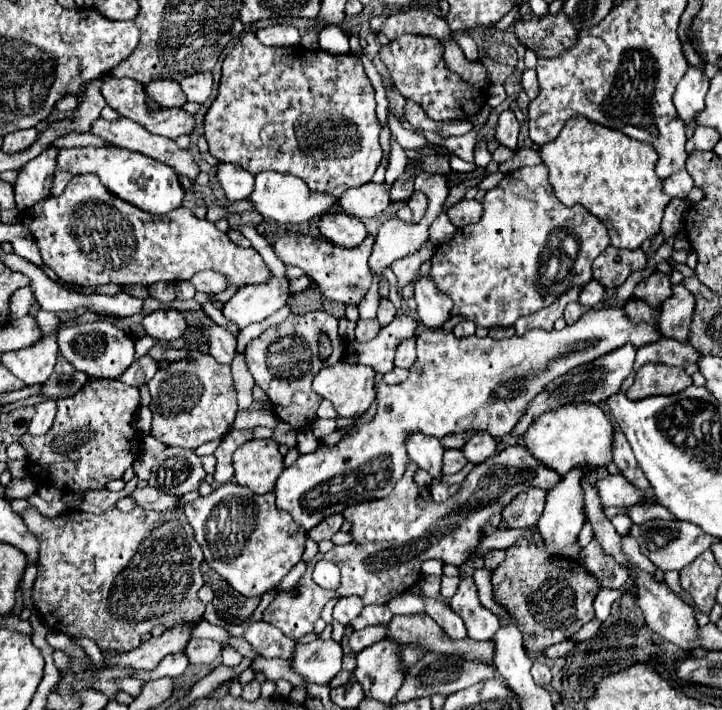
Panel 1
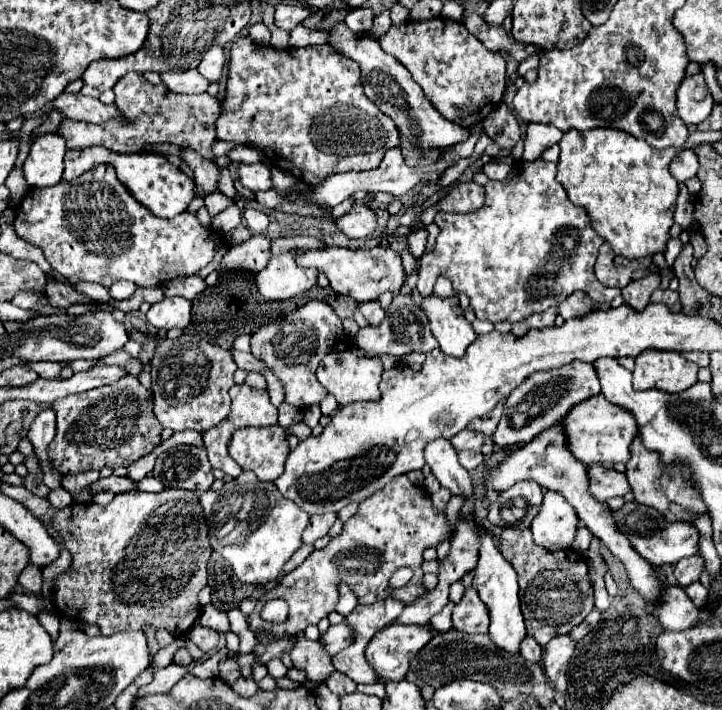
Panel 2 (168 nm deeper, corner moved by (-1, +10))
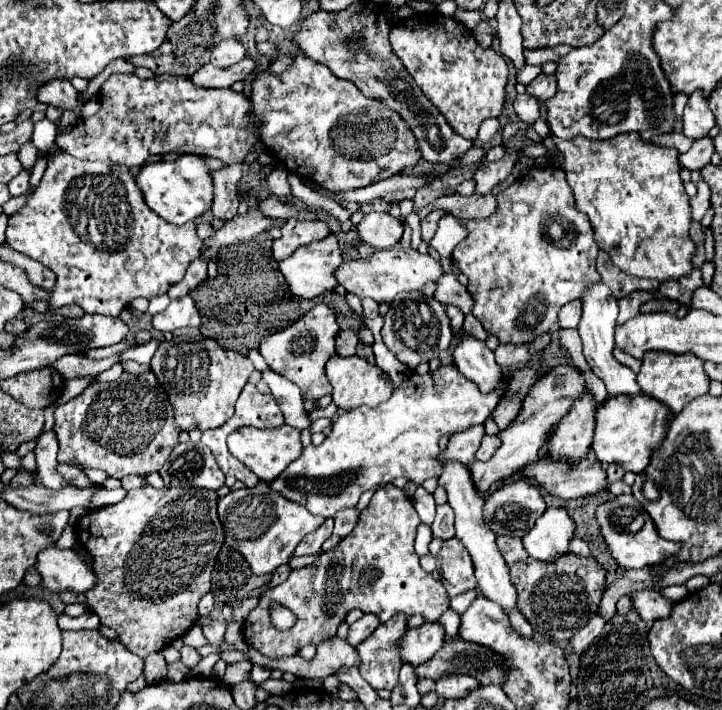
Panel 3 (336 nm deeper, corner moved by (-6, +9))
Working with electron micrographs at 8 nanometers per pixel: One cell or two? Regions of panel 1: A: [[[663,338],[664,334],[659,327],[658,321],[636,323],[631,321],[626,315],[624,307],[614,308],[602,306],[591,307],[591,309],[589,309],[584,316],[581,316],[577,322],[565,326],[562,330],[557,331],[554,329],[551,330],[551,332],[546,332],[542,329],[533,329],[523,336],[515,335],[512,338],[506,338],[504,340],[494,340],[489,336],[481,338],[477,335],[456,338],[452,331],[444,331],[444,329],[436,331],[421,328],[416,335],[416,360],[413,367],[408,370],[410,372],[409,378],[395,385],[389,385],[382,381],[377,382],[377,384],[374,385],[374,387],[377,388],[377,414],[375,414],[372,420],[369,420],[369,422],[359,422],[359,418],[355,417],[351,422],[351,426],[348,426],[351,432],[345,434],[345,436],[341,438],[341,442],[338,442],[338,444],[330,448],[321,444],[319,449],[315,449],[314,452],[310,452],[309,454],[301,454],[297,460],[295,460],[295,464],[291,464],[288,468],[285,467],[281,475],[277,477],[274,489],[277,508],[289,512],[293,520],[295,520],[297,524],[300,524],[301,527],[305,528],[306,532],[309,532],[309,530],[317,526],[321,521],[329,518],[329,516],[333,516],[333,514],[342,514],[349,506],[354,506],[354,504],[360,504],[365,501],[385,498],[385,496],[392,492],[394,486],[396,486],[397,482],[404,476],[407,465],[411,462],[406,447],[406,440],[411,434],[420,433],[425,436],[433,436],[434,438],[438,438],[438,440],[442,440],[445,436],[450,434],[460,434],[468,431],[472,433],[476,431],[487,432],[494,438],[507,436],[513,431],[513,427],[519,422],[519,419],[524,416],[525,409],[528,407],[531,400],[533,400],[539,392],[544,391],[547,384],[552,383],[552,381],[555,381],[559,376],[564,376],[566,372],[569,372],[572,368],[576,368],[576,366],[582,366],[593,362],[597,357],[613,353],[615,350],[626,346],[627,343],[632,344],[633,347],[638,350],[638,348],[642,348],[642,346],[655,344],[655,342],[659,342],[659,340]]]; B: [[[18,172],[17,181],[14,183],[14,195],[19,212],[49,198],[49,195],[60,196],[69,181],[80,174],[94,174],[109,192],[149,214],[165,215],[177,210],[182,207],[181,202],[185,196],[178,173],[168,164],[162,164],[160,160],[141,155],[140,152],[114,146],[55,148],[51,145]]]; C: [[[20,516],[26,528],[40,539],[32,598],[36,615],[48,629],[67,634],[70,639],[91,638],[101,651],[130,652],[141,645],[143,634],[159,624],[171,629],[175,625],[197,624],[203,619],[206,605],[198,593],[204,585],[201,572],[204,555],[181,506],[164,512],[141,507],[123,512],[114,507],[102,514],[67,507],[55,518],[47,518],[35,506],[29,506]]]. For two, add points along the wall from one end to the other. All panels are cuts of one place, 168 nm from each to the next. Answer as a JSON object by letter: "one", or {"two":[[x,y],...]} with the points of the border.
{"A":"one","B":{"two":[[60,148],[57,152],[53,183],[49,190],[51,194]]},"C":"one"}

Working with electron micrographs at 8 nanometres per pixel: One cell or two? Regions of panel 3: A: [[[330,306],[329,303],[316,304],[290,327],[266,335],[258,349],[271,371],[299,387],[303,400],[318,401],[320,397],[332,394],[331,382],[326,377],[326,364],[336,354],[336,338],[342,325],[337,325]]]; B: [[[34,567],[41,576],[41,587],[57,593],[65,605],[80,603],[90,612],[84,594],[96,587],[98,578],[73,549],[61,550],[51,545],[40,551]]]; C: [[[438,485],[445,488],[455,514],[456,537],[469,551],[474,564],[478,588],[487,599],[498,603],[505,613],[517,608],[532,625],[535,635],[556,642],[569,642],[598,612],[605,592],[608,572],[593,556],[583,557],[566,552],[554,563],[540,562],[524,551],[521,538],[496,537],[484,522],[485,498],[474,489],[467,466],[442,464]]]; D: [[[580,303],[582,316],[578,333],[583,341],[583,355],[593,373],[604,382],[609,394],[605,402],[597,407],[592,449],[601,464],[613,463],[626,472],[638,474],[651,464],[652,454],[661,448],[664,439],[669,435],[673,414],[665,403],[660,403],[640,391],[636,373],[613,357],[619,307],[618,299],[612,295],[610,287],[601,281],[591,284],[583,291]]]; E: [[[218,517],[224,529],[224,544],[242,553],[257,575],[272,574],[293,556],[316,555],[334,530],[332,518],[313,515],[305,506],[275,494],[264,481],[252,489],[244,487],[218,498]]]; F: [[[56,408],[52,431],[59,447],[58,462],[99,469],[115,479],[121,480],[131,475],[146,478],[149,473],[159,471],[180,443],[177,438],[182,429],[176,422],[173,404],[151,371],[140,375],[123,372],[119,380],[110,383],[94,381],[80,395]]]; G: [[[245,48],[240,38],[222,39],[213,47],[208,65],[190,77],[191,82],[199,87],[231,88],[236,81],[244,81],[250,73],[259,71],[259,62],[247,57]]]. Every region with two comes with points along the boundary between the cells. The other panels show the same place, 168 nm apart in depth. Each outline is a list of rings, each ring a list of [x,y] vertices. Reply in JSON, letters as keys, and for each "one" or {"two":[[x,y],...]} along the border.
{"A":"one","B":{"two":[[57,593],[64,590],[71,590],[76,594],[84,593]]},"C":{"two":[[496,537],[495,544],[506,563],[510,581],[516,591],[516,605]]},"D":{"two":[[642,392],[625,394],[609,396]]},"E":{"two":[[326,518],[320,526],[307,534],[298,543],[292,553],[293,555]]},"F":"one","G":{"two":[[246,56],[224,68],[209,62]]}}

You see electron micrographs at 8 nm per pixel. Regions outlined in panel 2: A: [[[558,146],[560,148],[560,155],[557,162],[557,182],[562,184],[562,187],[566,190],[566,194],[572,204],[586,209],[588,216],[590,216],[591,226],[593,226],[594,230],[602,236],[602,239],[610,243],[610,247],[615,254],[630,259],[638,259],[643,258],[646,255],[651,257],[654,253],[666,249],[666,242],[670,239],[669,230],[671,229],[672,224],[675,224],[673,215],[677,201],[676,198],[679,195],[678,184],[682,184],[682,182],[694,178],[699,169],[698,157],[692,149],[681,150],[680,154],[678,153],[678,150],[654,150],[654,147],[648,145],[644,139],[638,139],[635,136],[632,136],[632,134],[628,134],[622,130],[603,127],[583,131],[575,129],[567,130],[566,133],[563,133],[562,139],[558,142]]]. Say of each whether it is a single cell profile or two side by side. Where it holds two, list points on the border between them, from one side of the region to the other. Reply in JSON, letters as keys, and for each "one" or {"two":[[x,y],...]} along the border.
{"A":{"two":[[678,153],[668,165],[669,173],[678,183]]}}

